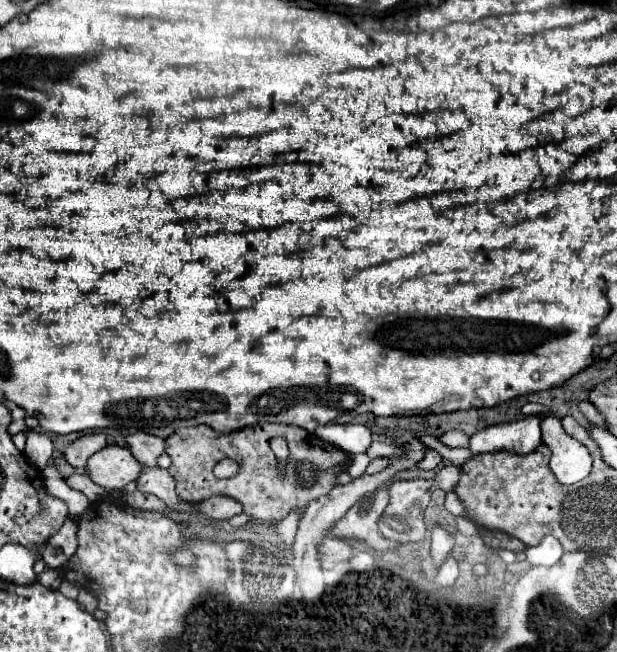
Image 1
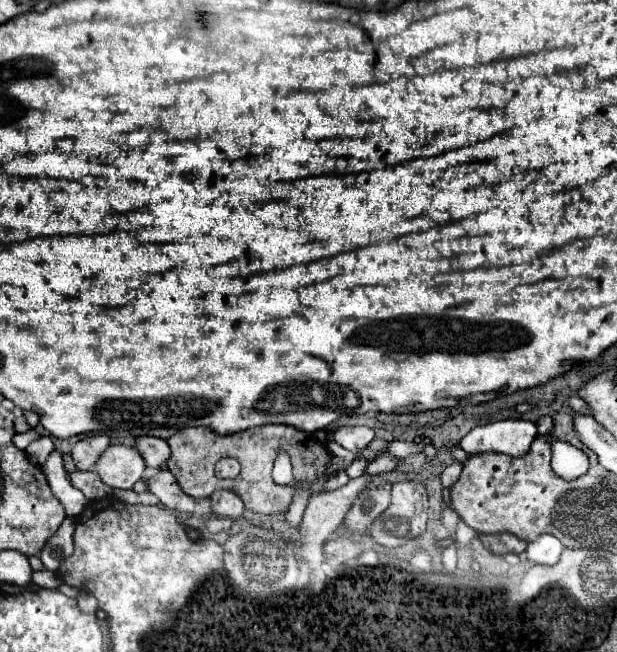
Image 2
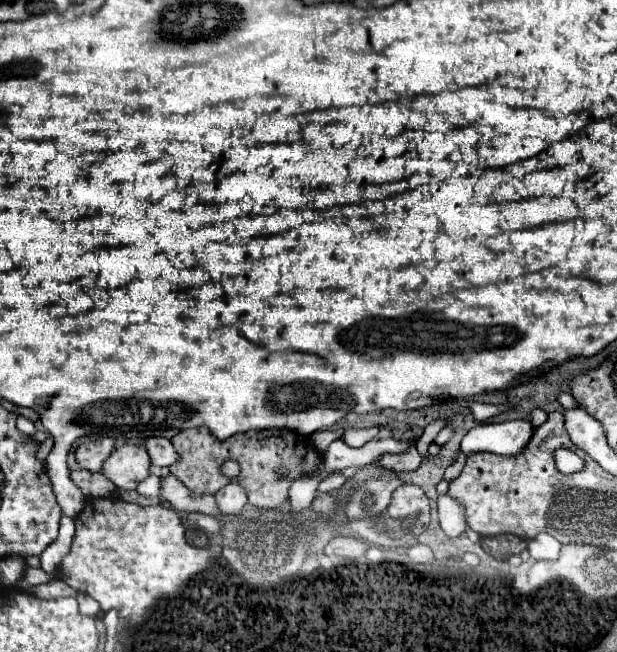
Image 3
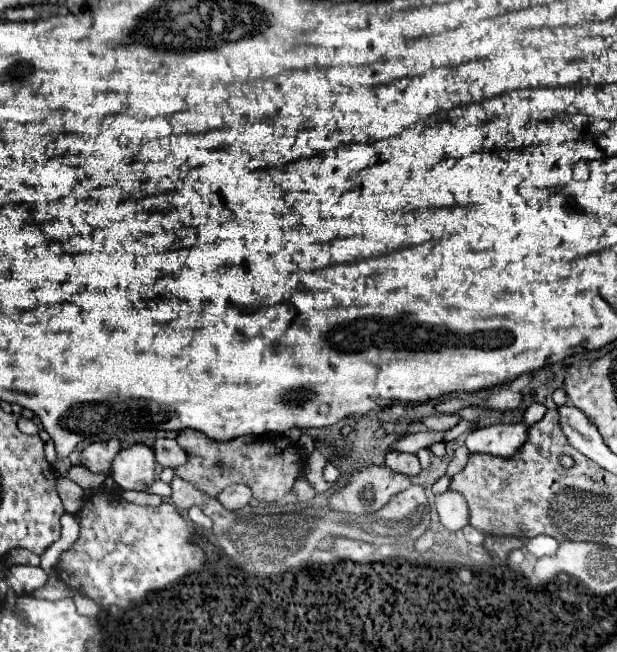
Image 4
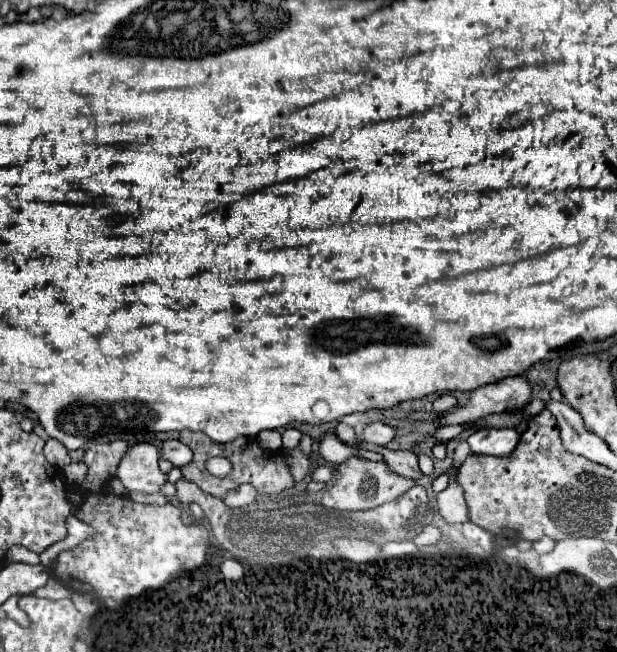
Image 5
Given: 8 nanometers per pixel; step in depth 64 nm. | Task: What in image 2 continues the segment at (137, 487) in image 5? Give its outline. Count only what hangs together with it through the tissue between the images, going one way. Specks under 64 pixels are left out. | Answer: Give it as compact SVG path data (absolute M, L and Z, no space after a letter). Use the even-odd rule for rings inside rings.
M110 446L98 460L96 472L112 488L132 488L144 476L144 458L130 446Z

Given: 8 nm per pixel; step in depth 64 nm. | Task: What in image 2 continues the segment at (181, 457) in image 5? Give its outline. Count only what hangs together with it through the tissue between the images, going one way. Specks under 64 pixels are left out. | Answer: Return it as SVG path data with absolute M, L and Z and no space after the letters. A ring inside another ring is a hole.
M140 436L136 448L142 454L142 458L146 460L146 466L150 466L150 468L160 468L162 464L166 464L170 460L170 446L164 438Z

